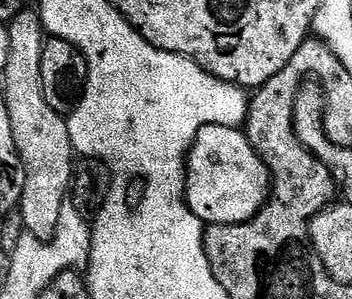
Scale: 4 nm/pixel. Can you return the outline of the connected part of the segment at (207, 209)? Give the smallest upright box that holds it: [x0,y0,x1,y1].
[184,124,269,225]

